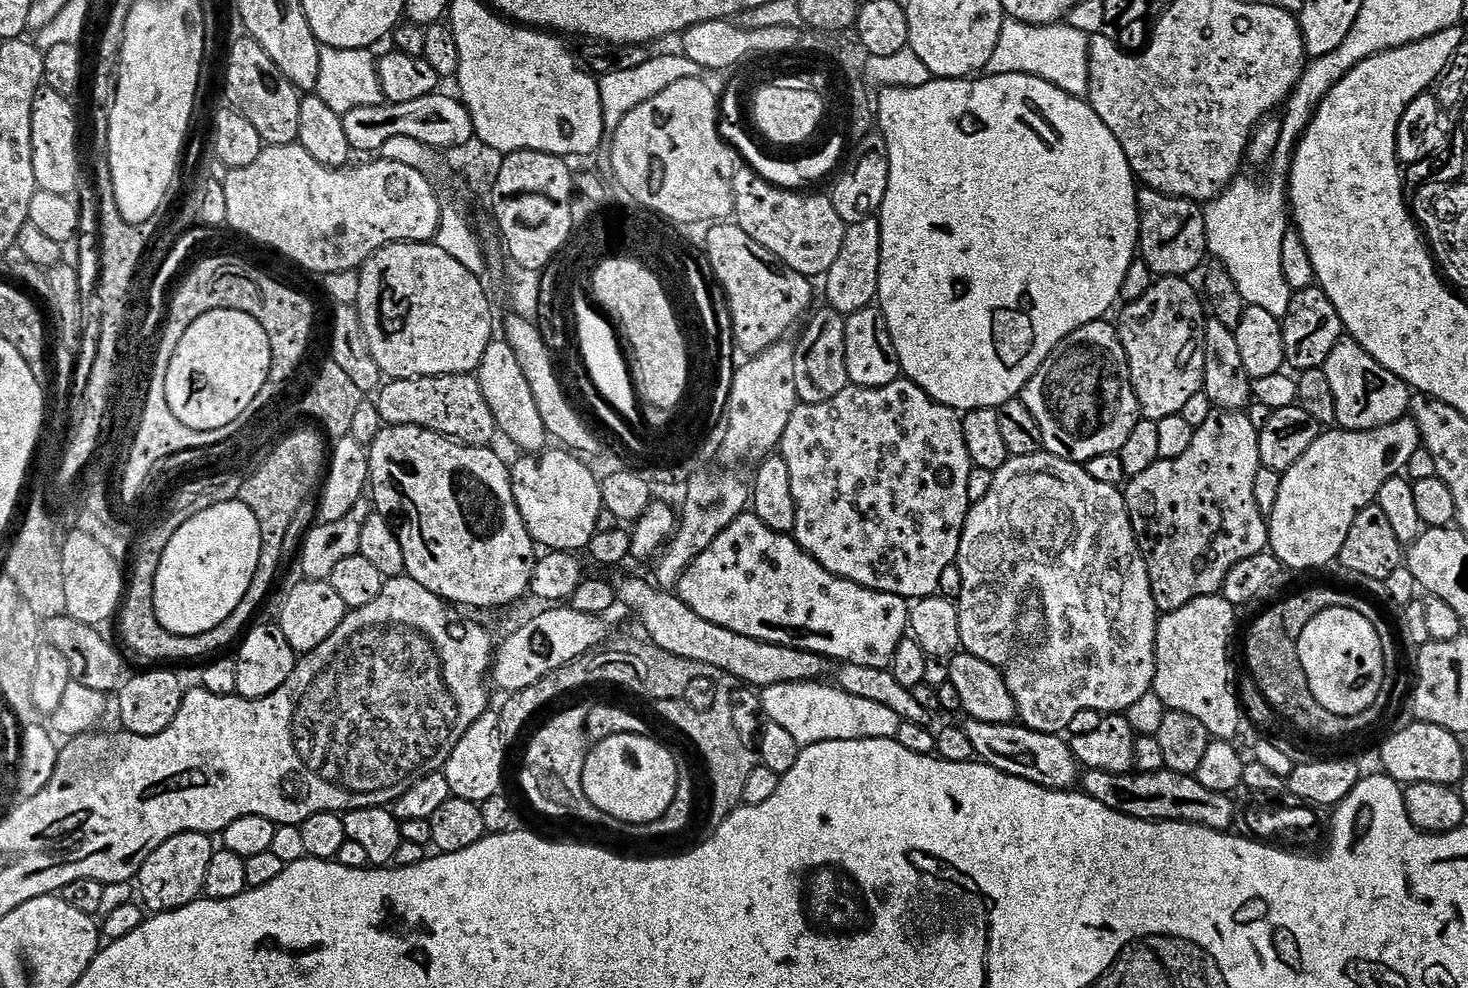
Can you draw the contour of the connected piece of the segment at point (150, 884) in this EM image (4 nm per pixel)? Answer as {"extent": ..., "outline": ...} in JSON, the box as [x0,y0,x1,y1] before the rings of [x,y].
{"extent":[139,832,216,908],"outline":[[[183,832],[167,839],[152,853],[140,870],[139,879],[144,879],[144,900],[152,908],[184,908],[204,891],[206,867],[216,851],[215,839],[204,832]]]}

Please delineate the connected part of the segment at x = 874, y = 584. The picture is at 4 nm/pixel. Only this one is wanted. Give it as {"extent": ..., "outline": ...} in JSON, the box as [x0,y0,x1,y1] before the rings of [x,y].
{"extent":[778,378,974,602],"outline":[[[907,378],[898,379],[885,388],[856,388],[828,404],[800,404],[786,426],[786,434],[780,439],[778,452],[784,457],[786,466],[792,464],[790,484],[796,484],[794,502],[800,500],[800,511],[796,513],[796,517],[800,519],[800,535],[794,539],[797,544],[804,540],[802,544],[808,544],[808,550],[812,548],[809,556],[816,552],[813,558],[833,576],[873,588],[874,591],[904,596],[909,602],[919,602],[937,595],[936,587],[939,586],[944,571],[951,569],[956,563],[960,531],[964,529],[964,520],[970,507],[968,479],[974,473],[972,458],[968,455],[968,443],[964,441],[962,420],[953,408],[936,404]]]}

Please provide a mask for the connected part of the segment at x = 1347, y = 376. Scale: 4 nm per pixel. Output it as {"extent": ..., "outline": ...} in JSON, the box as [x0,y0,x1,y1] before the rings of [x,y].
{"extent":[1323,338,1409,432],"outline":[[[1351,338],[1341,339],[1340,343],[1334,346],[1334,350],[1330,350],[1330,358],[1326,358],[1323,369],[1330,382],[1330,390],[1334,390],[1336,424],[1341,429],[1349,432],[1370,432],[1373,428],[1387,428],[1400,422],[1396,420],[1402,419],[1404,412],[1406,416],[1409,411],[1408,385],[1394,374],[1390,374],[1390,370],[1378,366],[1378,362],[1374,362],[1374,358],[1370,358],[1370,354],[1366,354],[1366,350],[1362,350],[1360,345]]]}

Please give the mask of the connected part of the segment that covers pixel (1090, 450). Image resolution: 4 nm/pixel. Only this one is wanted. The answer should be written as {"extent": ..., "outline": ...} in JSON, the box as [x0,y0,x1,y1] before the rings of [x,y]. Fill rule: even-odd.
{"extent":[1022,322,1142,466],"outline":[[[1097,322],[1089,324],[1086,329],[1087,335],[1092,335],[1093,342],[1096,343],[1098,347],[1104,348],[1101,352],[1061,351],[1059,355],[1049,360],[1044,367],[1039,368],[1038,371],[1036,371],[1034,378],[1027,386],[1025,386],[1022,393],[1022,403],[1025,409],[1032,415],[1032,417],[1034,417],[1036,425],[1040,427],[1040,438],[1042,441],[1043,451],[1045,453],[1048,451],[1050,455],[1057,456],[1060,460],[1073,460],[1074,463],[1080,464],[1080,466],[1087,465],[1088,461],[1098,458],[1099,456],[1117,455],[1126,446],[1126,442],[1130,438],[1130,434],[1134,430],[1134,426],[1142,419],[1140,415],[1140,403],[1136,397],[1136,389],[1132,386],[1132,375],[1128,369],[1128,355],[1124,353],[1124,347],[1120,345],[1117,329],[1115,327],[1107,328],[1106,325],[1107,323]]]}

